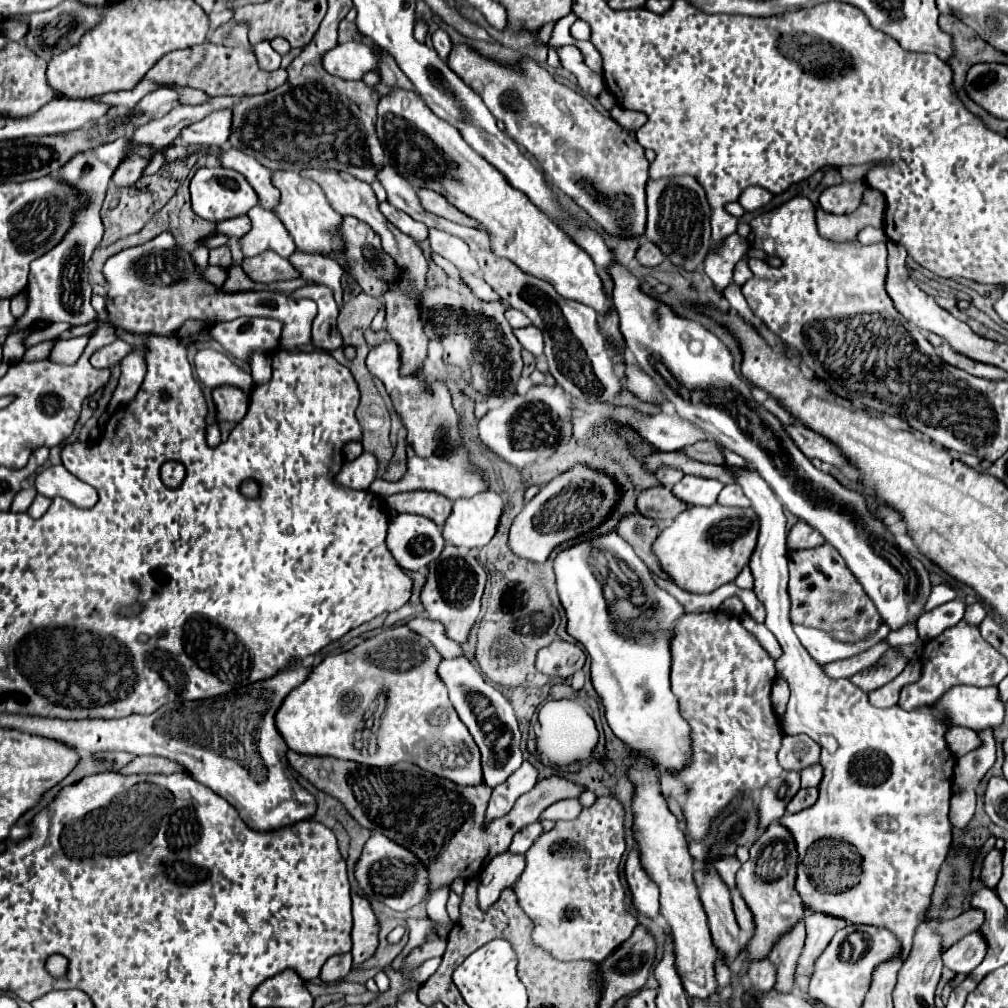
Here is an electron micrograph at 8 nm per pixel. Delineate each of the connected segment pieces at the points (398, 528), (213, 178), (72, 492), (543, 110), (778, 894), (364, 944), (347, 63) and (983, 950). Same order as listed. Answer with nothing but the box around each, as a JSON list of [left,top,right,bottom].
[[387,514,445,570],[191,164,259,222],[35,466,97,508],[447,44,649,236],[737,822,807,962],[353,894,377,964],[321,42,377,80],[943,930,987,974]]

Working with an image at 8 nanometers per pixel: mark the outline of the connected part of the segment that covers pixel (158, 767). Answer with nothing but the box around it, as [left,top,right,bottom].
[121,756,183,774]

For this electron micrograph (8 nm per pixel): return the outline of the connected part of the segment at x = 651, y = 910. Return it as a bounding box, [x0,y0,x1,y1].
[625,850,659,918]

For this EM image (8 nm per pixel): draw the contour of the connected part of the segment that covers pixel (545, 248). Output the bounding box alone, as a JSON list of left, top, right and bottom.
[377,88,613,314]

